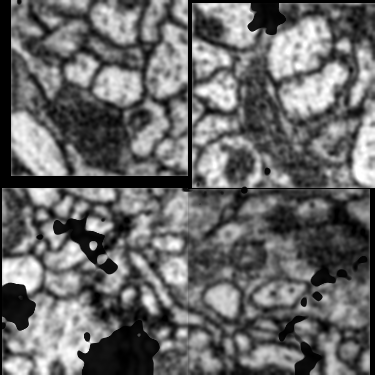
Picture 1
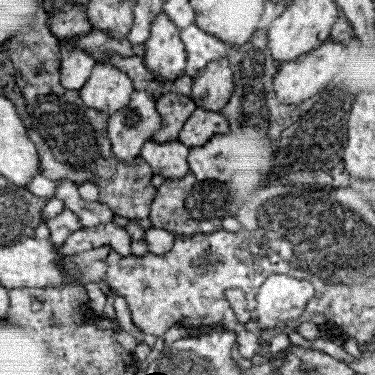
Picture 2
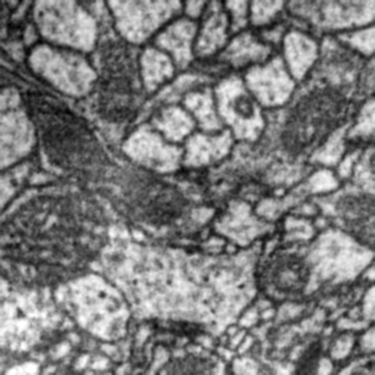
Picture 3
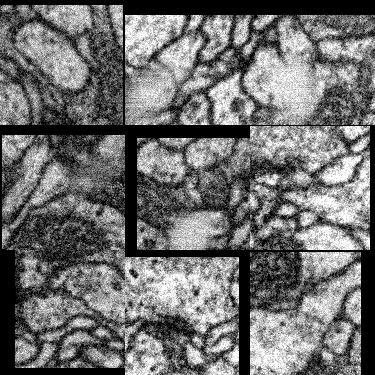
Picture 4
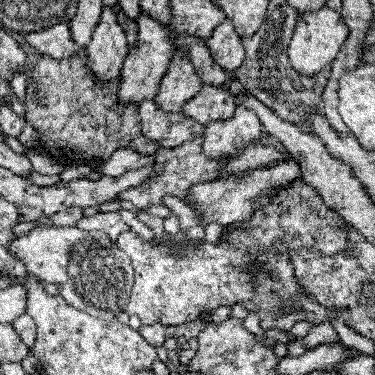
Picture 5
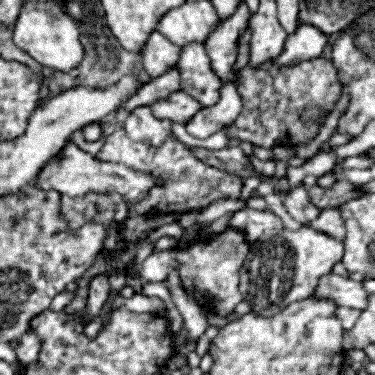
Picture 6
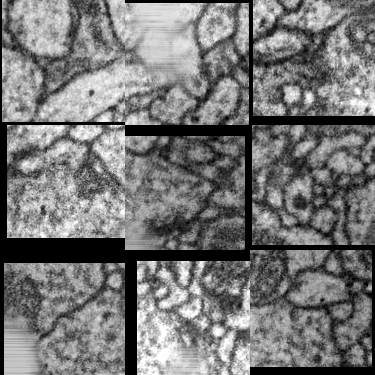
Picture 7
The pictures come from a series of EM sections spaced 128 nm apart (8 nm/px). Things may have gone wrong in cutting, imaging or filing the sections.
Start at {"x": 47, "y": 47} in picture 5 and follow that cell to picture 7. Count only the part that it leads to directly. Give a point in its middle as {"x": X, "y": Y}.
{"x": 284, "y": 42}

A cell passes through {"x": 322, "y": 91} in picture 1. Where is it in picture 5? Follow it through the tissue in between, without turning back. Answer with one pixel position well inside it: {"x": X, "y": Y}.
{"x": 316, "y": 38}

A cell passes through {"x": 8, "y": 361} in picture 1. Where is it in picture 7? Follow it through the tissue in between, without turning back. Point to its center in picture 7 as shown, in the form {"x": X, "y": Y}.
{"x": 341, "y": 312}

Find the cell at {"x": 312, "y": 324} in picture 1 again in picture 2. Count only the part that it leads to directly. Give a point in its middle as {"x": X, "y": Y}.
{"x": 309, "y": 332}

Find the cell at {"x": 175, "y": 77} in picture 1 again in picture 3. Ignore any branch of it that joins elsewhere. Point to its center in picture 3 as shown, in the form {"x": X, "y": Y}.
{"x": 214, "y": 35}

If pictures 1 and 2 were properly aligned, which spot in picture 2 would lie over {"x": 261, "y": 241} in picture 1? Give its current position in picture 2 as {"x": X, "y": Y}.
{"x": 264, "y": 240}

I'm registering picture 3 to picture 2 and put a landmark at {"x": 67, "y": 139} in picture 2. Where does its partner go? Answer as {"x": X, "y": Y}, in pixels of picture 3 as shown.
{"x": 303, "y": 140}

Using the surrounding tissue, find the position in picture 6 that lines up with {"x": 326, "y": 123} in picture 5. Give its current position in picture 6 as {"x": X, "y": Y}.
{"x": 50, "y": 121}

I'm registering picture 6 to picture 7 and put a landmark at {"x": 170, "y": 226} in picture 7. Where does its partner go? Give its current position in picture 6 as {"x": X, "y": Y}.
{"x": 174, "y": 212}

